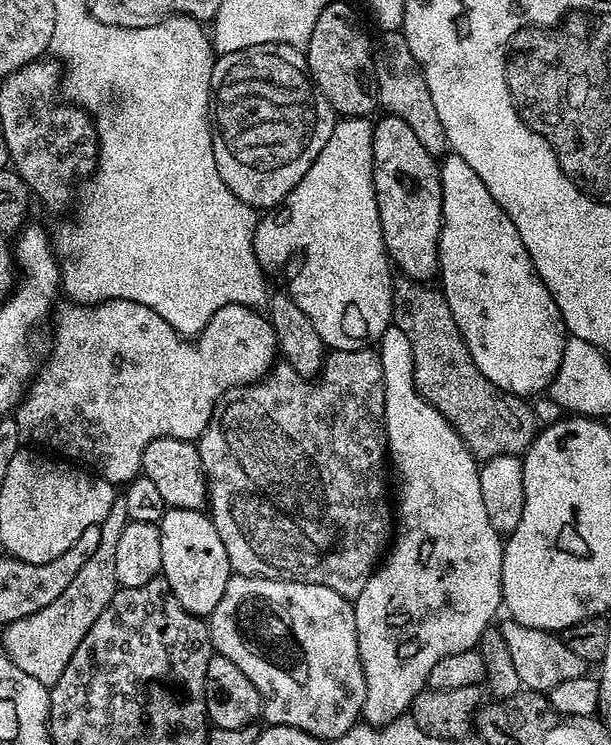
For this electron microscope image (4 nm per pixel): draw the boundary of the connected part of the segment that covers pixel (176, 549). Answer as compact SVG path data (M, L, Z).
M168 508L158 527L162 538L160 571L170 582L174 598L182 602L191 616L211 617L218 602L222 602L222 594L226 594L226 582L234 574L234 565L228 560L226 546L222 546L211 515L194 508Z

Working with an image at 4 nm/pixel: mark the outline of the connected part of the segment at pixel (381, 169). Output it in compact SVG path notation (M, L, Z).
M387 114L381 115L381 120L378 119L372 126L372 181L374 182L374 190L376 191L376 201L378 202L378 218L382 226L382 238L384 245L388 251L389 261L397 269L401 268L403 275L410 280L419 280L428 282L437 275L438 265L440 263L440 227L442 226L442 182L440 181L440 165L437 157L430 154L430 150L426 150L426 146L422 146L422 141L414 134L414 130L410 130L410 126L406 122L402 122L402 118L390 116Z

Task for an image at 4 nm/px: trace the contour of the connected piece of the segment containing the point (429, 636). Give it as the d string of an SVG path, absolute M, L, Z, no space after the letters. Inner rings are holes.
M395 326L388 327L378 341L378 355L382 362L382 378L384 379L384 438L387 451L390 453L390 464L396 467L396 476L400 479L400 501L394 504L394 539L390 544L390 551L383 557L382 563L373 571L366 582L366 590L358 594L354 601L356 610L356 629L358 630L358 654L362 662L362 670L366 678L366 702L362 719L365 724L389 724L394 718L405 715L417 703L420 691L426 688L430 670L434 670L446 654L458 654L462 650L470 650L479 645L488 623L496 616L496 611L502 608L502 558L504 557L504 540L501 533L490 526L490 518L486 514L486 505L482 503L482 486L480 485L480 469L478 460L472 457L470 449L464 445L461 433L430 402L418 394L414 386L414 350L410 350L410 341L406 334Z

